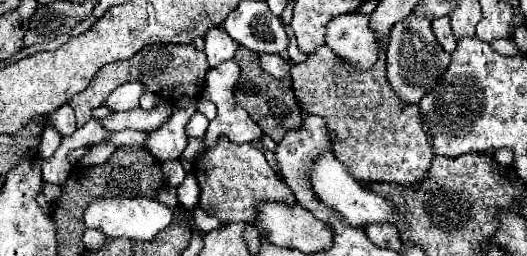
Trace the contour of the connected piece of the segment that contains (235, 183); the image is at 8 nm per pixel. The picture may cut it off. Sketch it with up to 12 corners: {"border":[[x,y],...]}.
{"border":[[224,137],[194,165],[198,205],[222,223],[296,203],[250,143]]}

